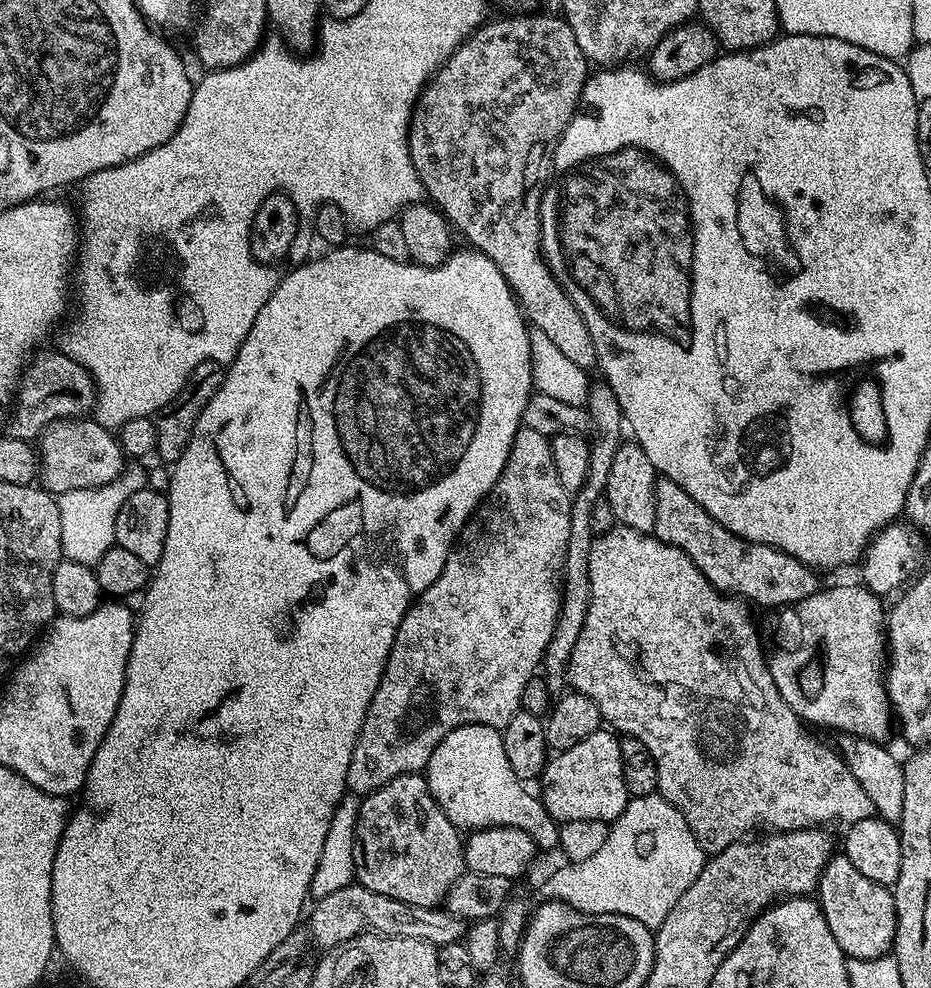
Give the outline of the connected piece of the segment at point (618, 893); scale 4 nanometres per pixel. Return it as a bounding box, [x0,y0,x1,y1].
[544,796,706,930]

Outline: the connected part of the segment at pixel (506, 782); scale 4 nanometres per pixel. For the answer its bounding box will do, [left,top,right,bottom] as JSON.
[426,724,559,851]

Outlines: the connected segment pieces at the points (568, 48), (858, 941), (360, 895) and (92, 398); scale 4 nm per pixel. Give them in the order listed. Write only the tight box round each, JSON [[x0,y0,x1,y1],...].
[[408,14,597,370],[818,854,896,958],[306,882,470,950],[7,350,96,441]]

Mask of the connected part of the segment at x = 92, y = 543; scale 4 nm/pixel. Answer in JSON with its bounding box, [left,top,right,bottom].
[59,466,146,566]

